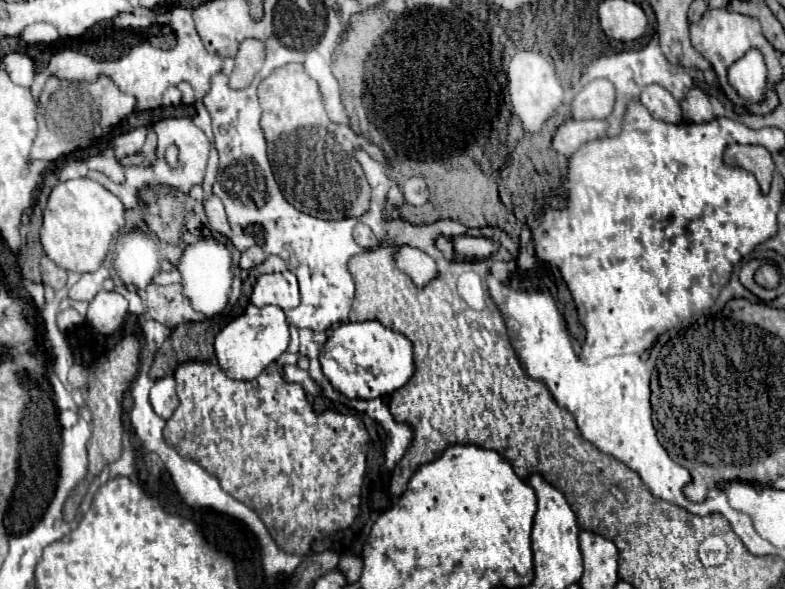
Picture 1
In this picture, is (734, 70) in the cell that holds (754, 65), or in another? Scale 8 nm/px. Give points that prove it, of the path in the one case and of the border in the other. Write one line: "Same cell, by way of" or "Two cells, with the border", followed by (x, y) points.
Same cell, by way of (744, 68)

